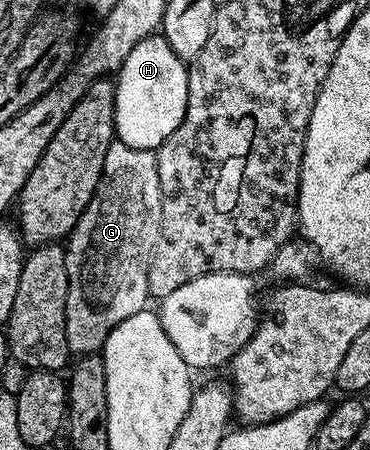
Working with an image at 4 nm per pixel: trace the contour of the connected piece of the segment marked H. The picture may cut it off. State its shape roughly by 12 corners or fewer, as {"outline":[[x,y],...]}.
{"outline":[[160,33],[116,73],[114,134],[157,152],[184,121],[187,64]]}

